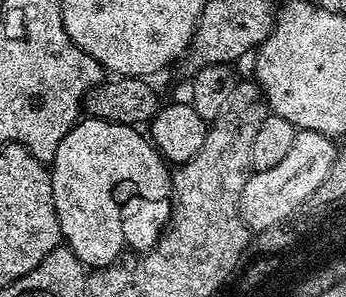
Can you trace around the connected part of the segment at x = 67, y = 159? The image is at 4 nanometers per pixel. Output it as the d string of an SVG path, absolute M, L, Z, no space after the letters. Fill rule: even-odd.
M84 118L72 127L70 134L66 134L66 138L62 138L55 158L50 161L54 206L56 207L58 222L60 223L60 235L68 249L89 269L106 268L109 264L117 263L125 255L124 248L133 248L131 251L136 254L148 251L149 248L155 246L156 241L160 239L164 229L168 227L168 221L172 218L172 205L174 203L172 172L164 157L157 152L156 145L152 143L151 139L145 133L143 136L140 132L143 131L137 130L130 124L115 124L109 120Z

